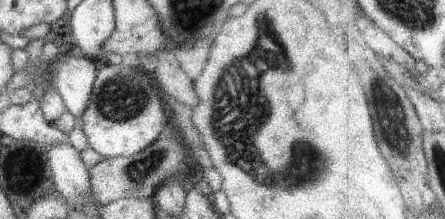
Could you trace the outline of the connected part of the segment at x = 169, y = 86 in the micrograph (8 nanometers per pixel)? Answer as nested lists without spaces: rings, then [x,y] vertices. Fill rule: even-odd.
[[[158,50],[156,54],[156,69],[153,77],[159,82],[161,92],[176,98],[180,104],[194,110],[200,102],[192,78],[182,71],[176,56],[171,50]]]

